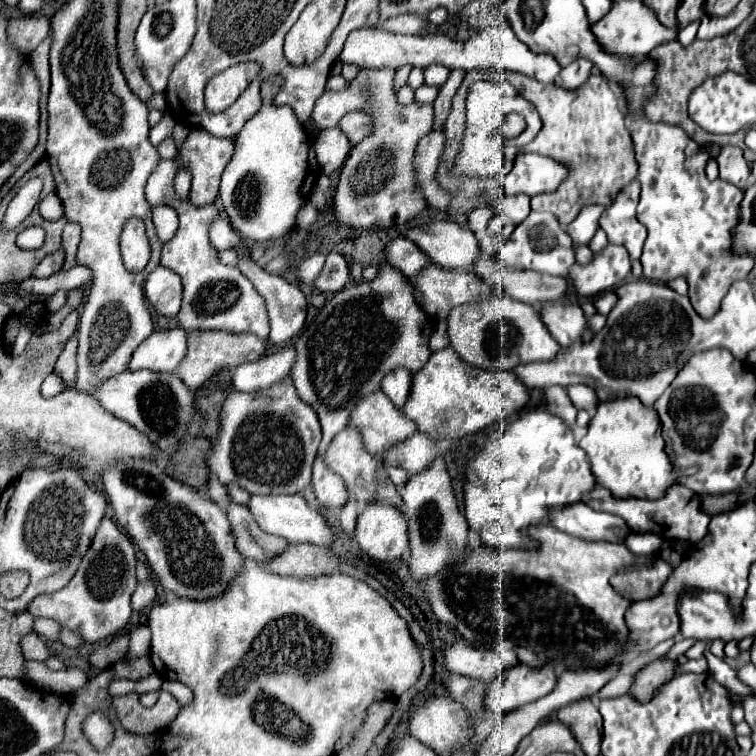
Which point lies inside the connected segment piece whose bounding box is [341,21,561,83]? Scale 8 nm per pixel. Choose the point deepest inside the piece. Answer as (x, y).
(498, 48)

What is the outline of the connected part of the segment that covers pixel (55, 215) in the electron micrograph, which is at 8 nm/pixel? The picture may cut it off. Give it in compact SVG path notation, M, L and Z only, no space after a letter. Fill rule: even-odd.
M49 193L41 205L39 205L39 213L45 217L45 219L59 219L63 215L63 207L61 207L61 201L55 193Z

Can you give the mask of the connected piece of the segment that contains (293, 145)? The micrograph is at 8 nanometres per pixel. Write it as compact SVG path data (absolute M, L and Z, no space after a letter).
M263 103L235 137L233 159L221 175L219 195L233 229L251 241L283 237L295 225L295 215L309 197L309 191L301 191L309 171L317 173L319 167L311 139L293 110L289 106Z

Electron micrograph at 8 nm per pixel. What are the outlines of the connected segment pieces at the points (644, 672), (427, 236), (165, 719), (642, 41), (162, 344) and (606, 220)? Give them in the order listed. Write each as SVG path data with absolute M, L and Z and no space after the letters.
M659 657L655 661L647 663L643 669L639 669L633 675L633 683L629 687L629 695L637 703L651 701L661 687L665 687L669 681L673 681L677 677L677 669L679 669L679 661L677 659Z
M435 221L421 227L413 227L413 229L407 229L403 237L415 241L415 245L429 257L429 261L443 269L469 269L473 261L479 257L479 247L473 231L461 229L453 221Z
M159 691L159 701L153 707L143 707L135 695L113 697L111 707L115 709L121 727L138 735L165 729L175 713L179 713L179 701L167 691Z
M615 1L613 9L603 19L591 25L591 31L605 53L621 57L643 57L659 43L677 39L677 31L659 25L651 9L647 9L641 1Z
M183 327L153 331L133 353L129 369L151 369L173 373L187 353L187 333Z
M633 181L617 193L613 203L603 211L599 219L599 227L607 233L609 243L623 245L629 251L631 259L641 257L641 249L647 237L645 227L635 217L637 201L639 201L639 181Z

